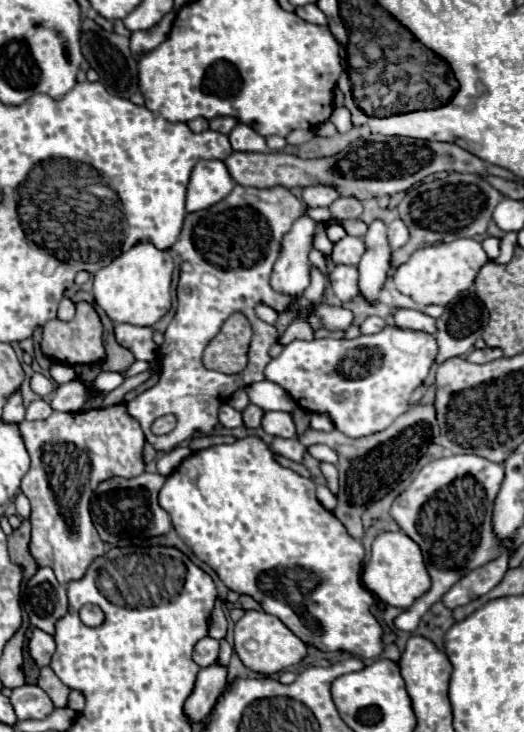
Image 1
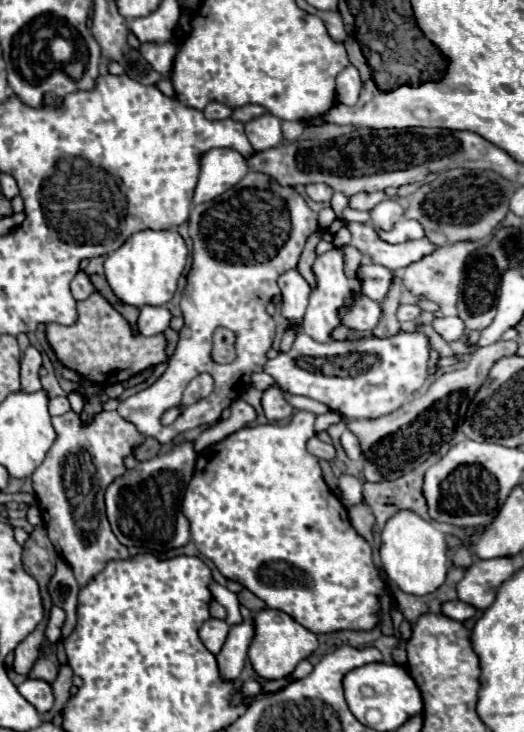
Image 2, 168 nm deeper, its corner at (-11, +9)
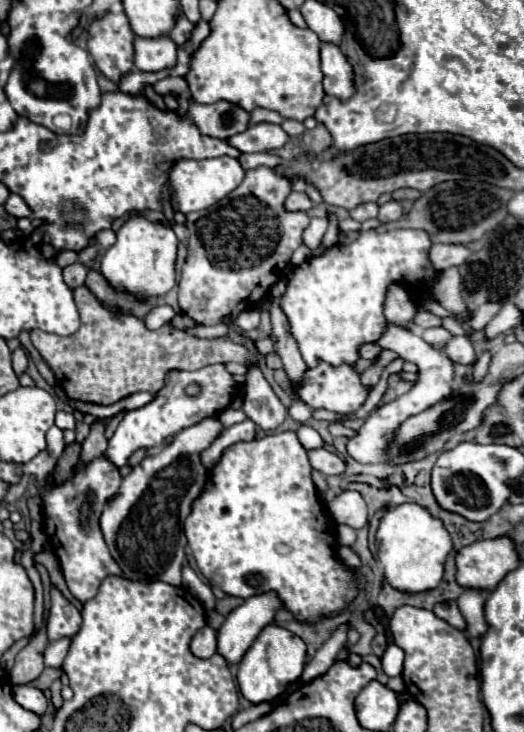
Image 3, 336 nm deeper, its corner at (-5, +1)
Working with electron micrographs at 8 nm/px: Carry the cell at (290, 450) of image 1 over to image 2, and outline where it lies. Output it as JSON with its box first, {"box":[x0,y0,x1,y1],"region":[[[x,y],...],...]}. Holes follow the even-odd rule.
{"box":[308,437,336,461],"region":[[[318,437],[308,439],[308,451],[310,451],[314,457],[318,457],[318,459],[326,459],[326,461],[334,459],[334,455],[336,455],[334,447],[332,447],[330,443],[322,443]]]}

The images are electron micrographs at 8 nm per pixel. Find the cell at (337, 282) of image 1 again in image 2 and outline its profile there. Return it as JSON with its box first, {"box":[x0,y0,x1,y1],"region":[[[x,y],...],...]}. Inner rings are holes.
{"box":[356,263,394,303],"region":[[[362,263],[358,267],[356,275],[362,281],[362,293],[380,303],[388,291],[394,271],[382,267],[382,265],[376,265],[376,263]]]}

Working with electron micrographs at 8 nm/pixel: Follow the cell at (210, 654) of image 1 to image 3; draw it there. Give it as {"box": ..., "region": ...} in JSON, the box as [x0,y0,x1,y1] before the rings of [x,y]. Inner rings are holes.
{"box":[190,627,216,659],"region":[[[202,627],[190,641],[190,651],[200,657],[200,659],[208,659],[216,653],[216,631],[212,627]]]}

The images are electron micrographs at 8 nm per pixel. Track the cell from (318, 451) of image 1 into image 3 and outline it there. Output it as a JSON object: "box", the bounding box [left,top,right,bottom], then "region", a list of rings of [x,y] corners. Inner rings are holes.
{"box":[348,323,454,463],"region":[[[394,323],[388,325],[386,333],[376,343],[382,349],[386,347],[384,343],[388,343],[388,349],[396,351],[402,359],[406,359],[410,363],[416,363],[418,365],[418,379],[406,395],[394,399],[392,403],[386,403],[386,405],[378,407],[358,429],[358,435],[348,441],[348,453],[360,463],[378,463],[378,437],[394,437],[398,427],[410,415],[418,415],[418,413],[426,411],[426,407],[432,407],[434,403],[440,403],[442,399],[448,399],[454,393],[454,363],[450,361],[450,357],[444,351],[436,351],[424,339],[416,337],[412,331],[408,331],[404,327],[398,327]]]}

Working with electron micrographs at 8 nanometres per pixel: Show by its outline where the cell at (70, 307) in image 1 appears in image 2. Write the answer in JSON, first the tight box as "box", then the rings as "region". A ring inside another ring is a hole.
{"box":[70,271,96,301],"region":[[[80,271],[80,273],[72,279],[70,291],[72,291],[72,297],[74,297],[76,301],[84,301],[84,299],[88,299],[88,295],[92,295],[96,289],[92,287],[88,275],[86,275],[84,271]]]}

